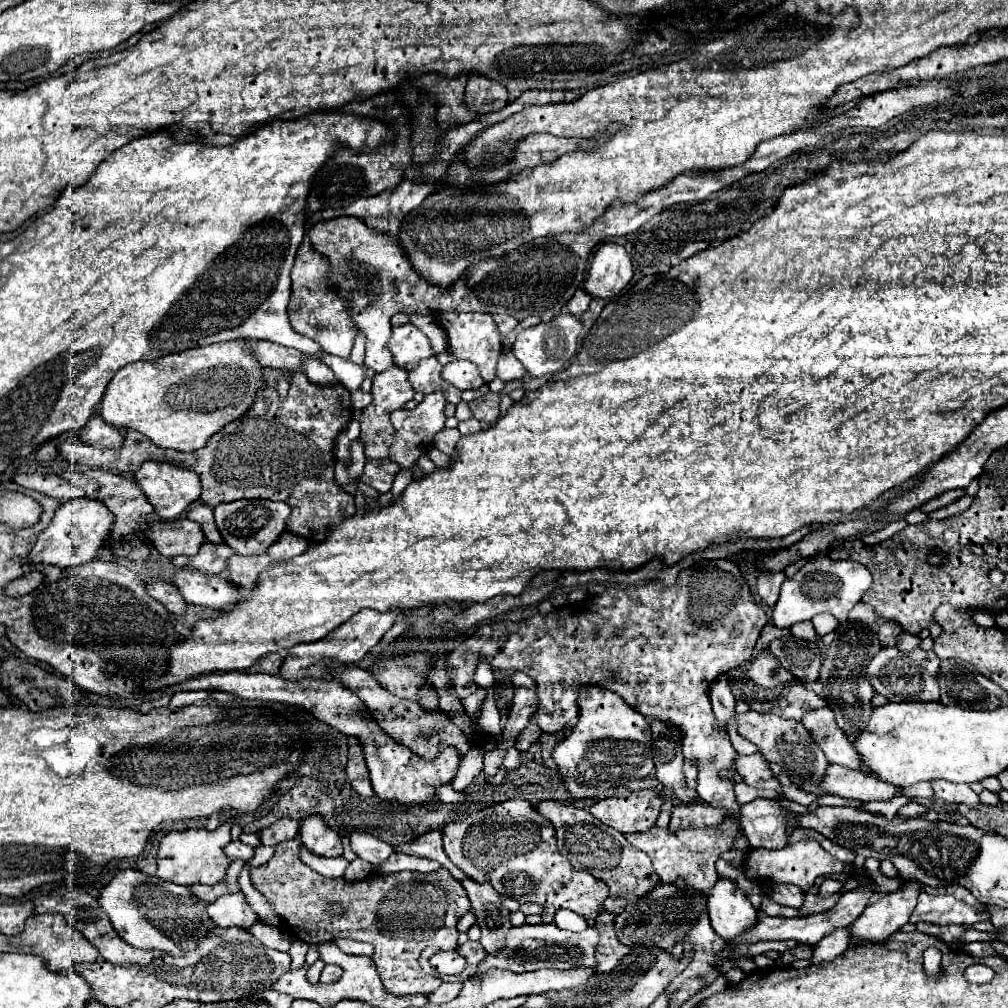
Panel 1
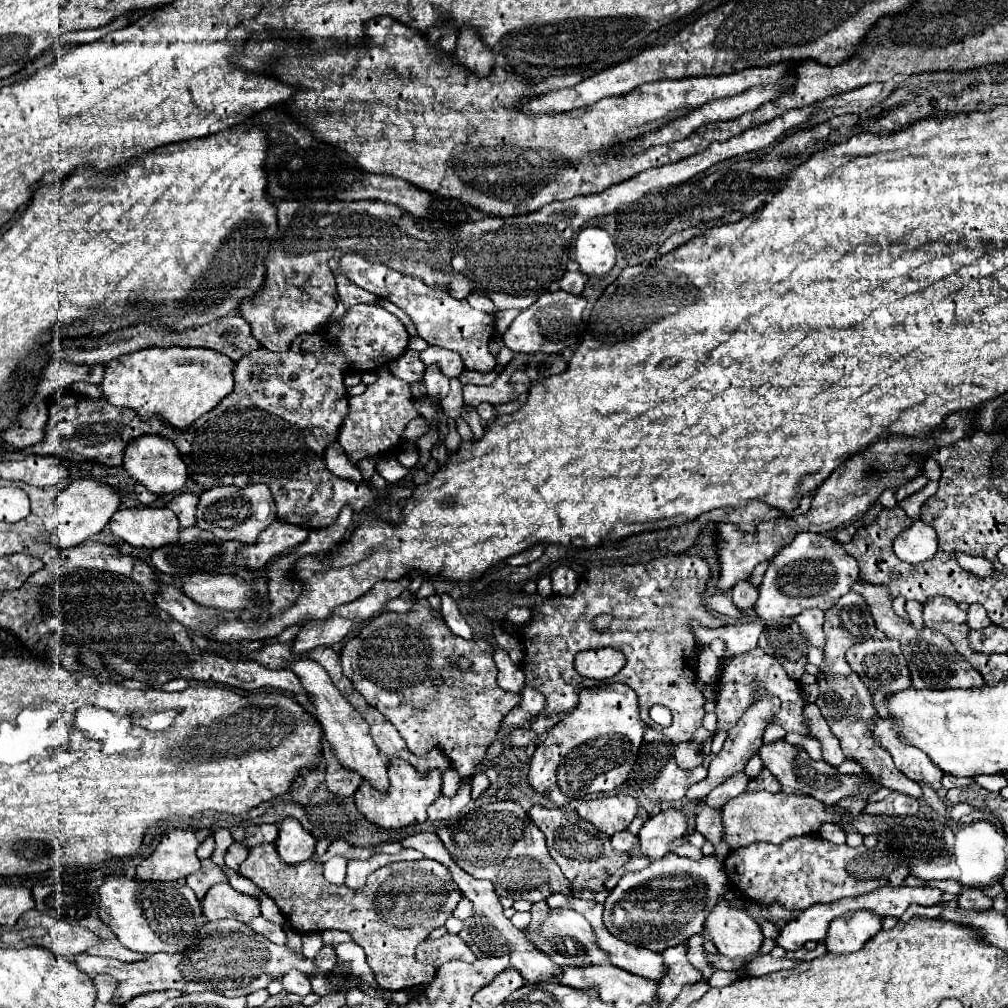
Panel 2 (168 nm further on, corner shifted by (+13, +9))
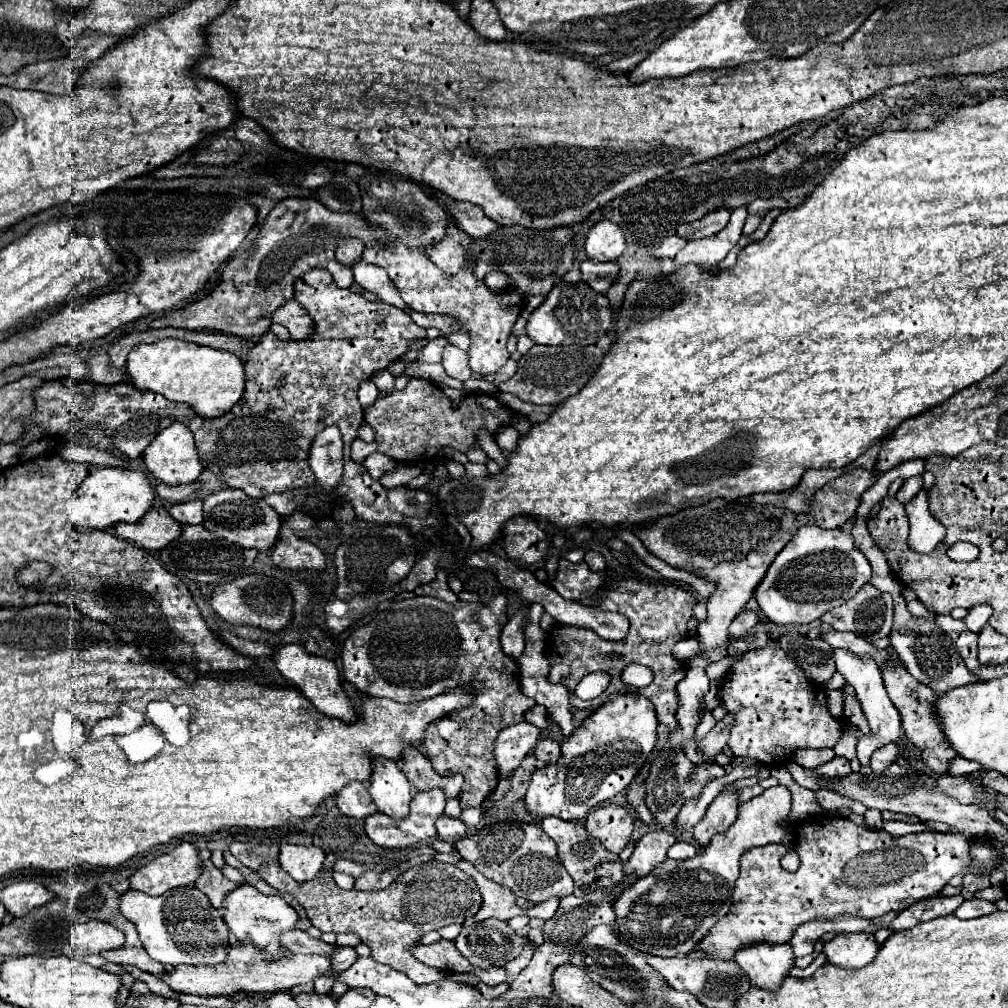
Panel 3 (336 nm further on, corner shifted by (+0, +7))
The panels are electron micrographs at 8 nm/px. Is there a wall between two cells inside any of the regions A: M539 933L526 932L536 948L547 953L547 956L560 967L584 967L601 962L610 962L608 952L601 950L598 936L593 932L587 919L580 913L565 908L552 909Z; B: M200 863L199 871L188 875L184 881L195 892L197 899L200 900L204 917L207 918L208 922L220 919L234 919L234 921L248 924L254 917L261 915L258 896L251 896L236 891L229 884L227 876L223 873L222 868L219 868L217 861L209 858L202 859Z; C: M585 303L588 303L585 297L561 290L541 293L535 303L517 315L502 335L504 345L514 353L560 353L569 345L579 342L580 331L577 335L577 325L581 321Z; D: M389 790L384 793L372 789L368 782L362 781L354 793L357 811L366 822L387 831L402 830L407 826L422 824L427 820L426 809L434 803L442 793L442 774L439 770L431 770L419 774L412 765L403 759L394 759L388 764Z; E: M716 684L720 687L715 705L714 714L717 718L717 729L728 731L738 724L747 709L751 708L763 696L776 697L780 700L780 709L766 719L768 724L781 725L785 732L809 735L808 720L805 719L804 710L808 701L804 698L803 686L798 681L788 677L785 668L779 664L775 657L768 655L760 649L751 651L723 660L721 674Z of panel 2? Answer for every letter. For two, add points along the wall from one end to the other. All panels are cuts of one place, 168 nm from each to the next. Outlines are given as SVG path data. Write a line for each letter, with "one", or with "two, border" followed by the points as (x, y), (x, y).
A: one
B: two, border (227, 881), (213, 884), (200, 900)
C: one
D: one
E: one

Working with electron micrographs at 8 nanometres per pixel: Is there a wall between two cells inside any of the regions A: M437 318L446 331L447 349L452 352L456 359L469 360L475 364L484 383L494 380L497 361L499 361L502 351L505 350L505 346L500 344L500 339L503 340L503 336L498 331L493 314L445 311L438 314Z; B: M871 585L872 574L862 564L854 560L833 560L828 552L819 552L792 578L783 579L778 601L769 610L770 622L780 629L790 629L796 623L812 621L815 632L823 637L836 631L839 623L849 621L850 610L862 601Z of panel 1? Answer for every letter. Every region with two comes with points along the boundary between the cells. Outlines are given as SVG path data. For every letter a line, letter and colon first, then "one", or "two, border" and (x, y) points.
A: one
B: two, border (810, 620), (820, 612), (828, 612), (839, 622)

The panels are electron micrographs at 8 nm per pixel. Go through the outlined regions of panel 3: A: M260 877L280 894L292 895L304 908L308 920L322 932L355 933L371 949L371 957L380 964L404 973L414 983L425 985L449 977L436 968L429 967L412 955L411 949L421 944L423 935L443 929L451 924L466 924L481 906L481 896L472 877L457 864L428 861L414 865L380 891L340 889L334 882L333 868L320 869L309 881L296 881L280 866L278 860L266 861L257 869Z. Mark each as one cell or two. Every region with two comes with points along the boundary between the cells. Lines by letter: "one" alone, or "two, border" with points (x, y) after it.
A: one

